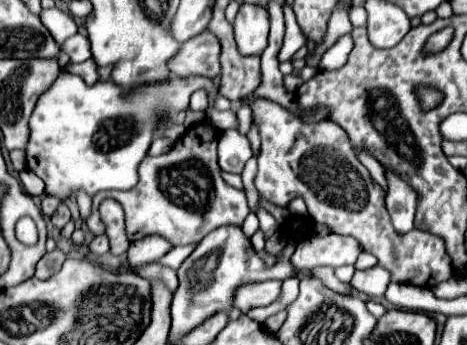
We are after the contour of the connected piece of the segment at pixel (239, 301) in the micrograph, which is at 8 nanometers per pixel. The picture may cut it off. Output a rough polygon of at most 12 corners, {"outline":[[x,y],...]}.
{"outline":[[280,281],[240,285],[232,307],[248,313],[280,295]]}

